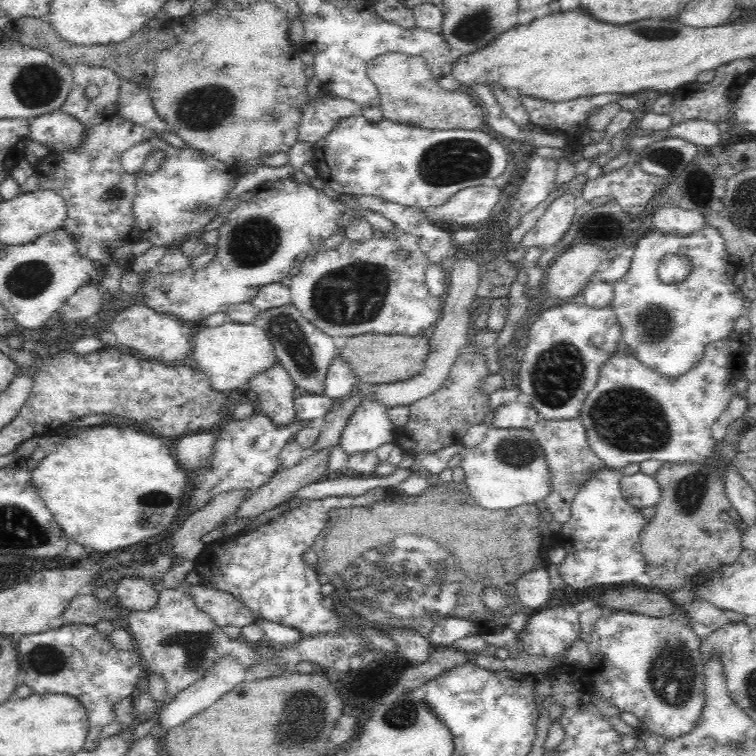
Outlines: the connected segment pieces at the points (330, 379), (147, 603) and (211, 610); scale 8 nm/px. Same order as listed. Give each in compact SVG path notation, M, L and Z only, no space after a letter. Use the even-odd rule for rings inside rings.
M338 355L331 360L325 377L322 395L331 399L339 400L349 397L359 386L353 372Z
M124 578L116 586L116 596L127 612L146 612L158 604L159 588L139 578Z
M190 583L185 590L194 599L196 606L208 613L216 624L224 626L238 626L244 628L256 622L255 616L235 596L202 586L194 586Z

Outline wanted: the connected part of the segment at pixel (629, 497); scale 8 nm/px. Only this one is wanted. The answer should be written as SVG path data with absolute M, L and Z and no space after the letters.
M644 473L623 475L619 487L623 499L636 509L650 508L660 500L661 492L655 477Z

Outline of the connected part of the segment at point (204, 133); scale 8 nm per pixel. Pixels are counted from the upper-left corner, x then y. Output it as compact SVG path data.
M258 1L248 6L248 8L236 10L236 12L230 12L223 6L218 5L215 10L208 12L208 14L200 14L196 17L191 14L182 15L178 22L180 22L180 26L178 26L180 34L176 36L177 44L156 56L155 75L148 88L152 106L160 120L168 125L168 130L176 136L180 136L192 149L202 150L201 152L205 156L214 157L224 164L238 168L247 161L261 160L267 155L276 154L276 152L287 152L298 141L298 128L300 128L302 112L304 112L304 106L306 106L308 99L306 88L308 88L309 81L304 73L305 65L298 57L300 48L290 45L290 24L284 12L273 2Z

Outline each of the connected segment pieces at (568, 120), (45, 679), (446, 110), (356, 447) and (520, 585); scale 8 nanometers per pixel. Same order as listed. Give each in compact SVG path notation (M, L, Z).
M600 94L598 96L578 98L576 100L560 103L552 103L546 100L534 100L533 98L526 98L525 96L520 96L518 99L520 99L520 102L522 102L524 108L528 111L532 124L541 128L543 133L566 136L567 139L565 142L567 142L567 144L564 146L564 149L570 147L573 151L582 151L584 145L580 143L579 137L585 129L591 130L591 128L588 128L589 117L607 104L612 104L613 102L618 103L620 97L621 96L617 94Z
M81 624L81 625L68 625L68 626L62 626L58 629L48 629L44 632L38 633L38 634L30 634L30 635L24 635L24 640L22 640L22 644L19 644L16 648L18 648L18 660L20 660L20 666L24 668L24 674L22 674L22 683L27 684L33 689L34 693L38 694L61 694L61 695L68 695L76 697L80 703L84 705L84 708L86 709L88 718L89 718L89 732L87 734L87 738L84 744L84 751L88 750L94 750L98 744L102 740L105 740L106 738L111 738L112 736L117 736L122 734L123 727L118 723L118 720L115 715L115 706L116 703L125 696L130 696L132 692L134 692L134 689L138 686L142 686L143 684L143 678L142 678L142 672L145 670L143 661L140 658L139 652L133 648L131 650L117 650L116 648L112 647L112 643L108 639L109 636L104 636L103 634L98 634L95 629L95 625L87 625L87 624Z
M388 53L376 56L368 64L368 76L380 95L379 107L382 109L384 118L392 122L410 125L416 124L420 128L440 129L472 129L480 128L482 124L483 109L476 97L464 89L457 89L456 92L444 92L436 82L433 74L423 58L406 56L400 53Z
M370 398L370 400L364 400L364 404L360 404L360 408L350 416L350 420L339 438L338 445L348 458L355 454L362 454L362 452L375 452L380 446L393 442L395 430L396 427L388 418L387 407L380 404L378 400Z
M536 569L520 576L515 582L518 600L524 608L537 611L538 608L548 606L552 591L549 574L545 569Z

